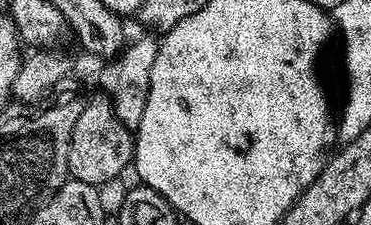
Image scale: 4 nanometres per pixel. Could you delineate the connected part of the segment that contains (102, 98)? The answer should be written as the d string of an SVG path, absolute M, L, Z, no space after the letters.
M95 91L90 98L85 98L85 100L82 101L82 110L76 119L76 127L72 127L72 139L68 143L68 167L70 168L69 176L73 178L73 180L79 181L80 183L88 183L89 185L93 185L95 187L103 187L102 185L108 184L109 181L110 183L117 182L120 171L130 167L132 165L133 159L134 133L130 129L124 127L124 123L120 123L120 119L116 119L116 111L112 107L109 97L107 97L106 94L101 91Z

